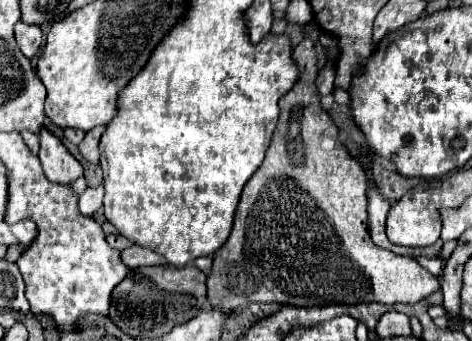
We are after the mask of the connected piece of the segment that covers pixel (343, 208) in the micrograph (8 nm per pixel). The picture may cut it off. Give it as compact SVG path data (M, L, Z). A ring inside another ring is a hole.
M304 38L294 48L294 58L296 58L296 62L300 66L300 80L296 82L296 88L292 88L286 96L280 98L280 120L278 120L278 126L276 126L270 150L266 152L266 158L262 162L262 166L254 172L254 176L244 186L244 192L242 192L242 198L240 198L240 204L238 204L238 210L236 210L236 216L234 216L234 228L232 228L230 238L214 254L212 270L210 270L210 276L206 280L210 308L220 308L224 314L230 314L230 312L234 312L238 308L244 308L244 306L252 304L252 302L264 302L264 304L278 302L278 304L288 304L288 306L326 306L326 304L360 304L360 302L380 302L380 304L392 306L396 302L402 302L402 304L416 304L416 302L420 302L422 298L426 298L428 294L432 294L432 292L436 292L440 288L436 276L432 276L430 272L426 272L414 258L398 256L398 254L392 254L392 252L388 252L388 250L378 248L378 246L372 244L372 238L370 238L370 234L366 230L366 202L368 202L366 200L366 190L368 190L368 178L366 178L364 168L358 164L358 160L352 158L346 152L344 140L340 138L340 132L338 132L336 124L332 122L330 114L320 104L320 94L318 94L318 88L316 88L318 58L316 58L314 42L310 38ZM332 242L340 242L338 244L338 254L340 254L342 260L338 262L338 266L328 268L328 258L334 256L334 254L330 254Z

